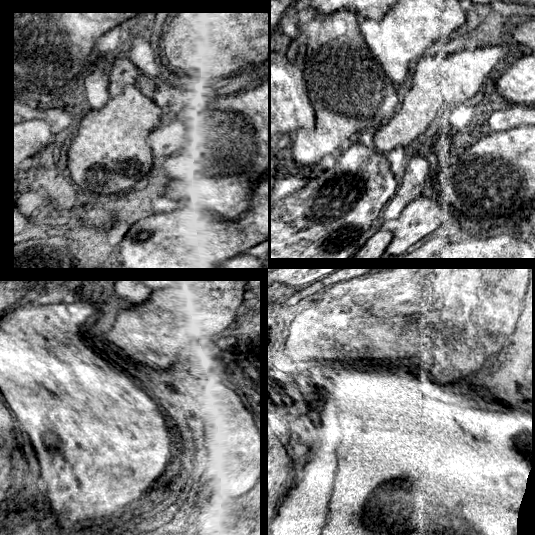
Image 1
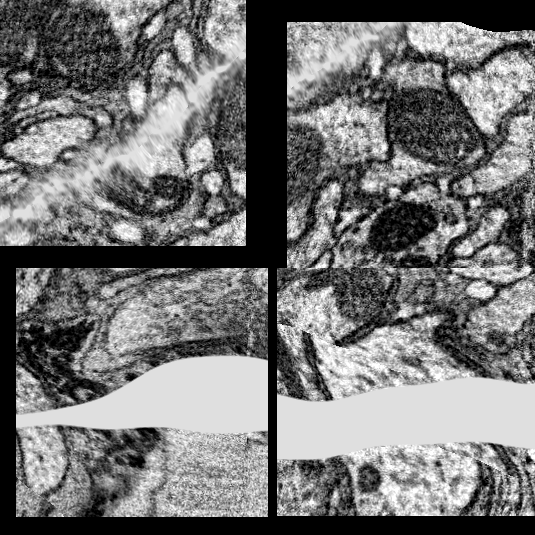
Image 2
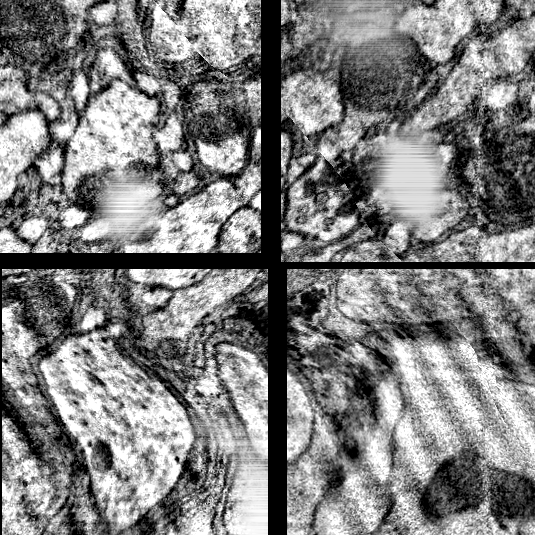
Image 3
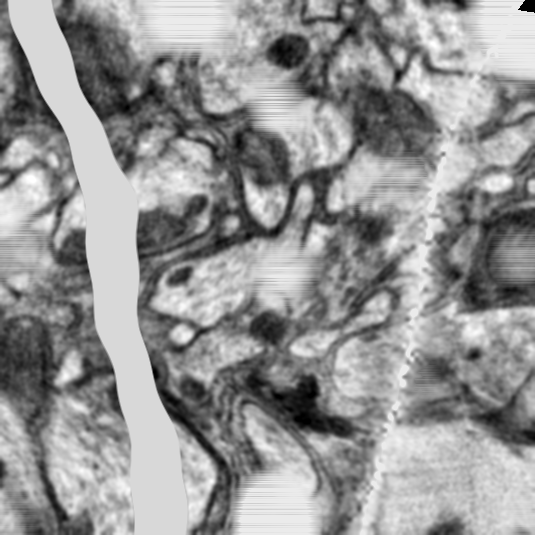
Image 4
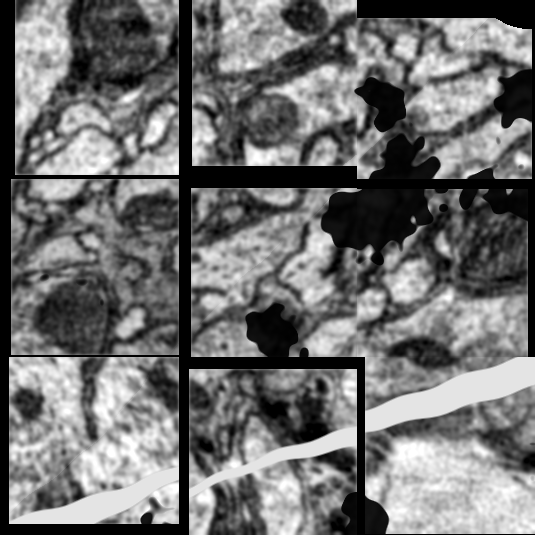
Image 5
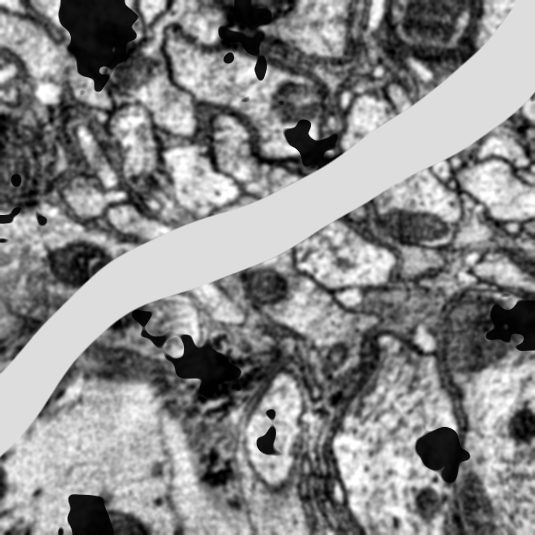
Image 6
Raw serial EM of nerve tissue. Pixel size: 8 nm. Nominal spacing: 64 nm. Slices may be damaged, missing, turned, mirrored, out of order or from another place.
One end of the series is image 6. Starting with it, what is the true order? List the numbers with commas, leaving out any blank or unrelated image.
6, 5, 4, 3, 2, 1

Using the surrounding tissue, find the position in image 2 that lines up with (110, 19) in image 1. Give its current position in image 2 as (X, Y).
(147, 10)

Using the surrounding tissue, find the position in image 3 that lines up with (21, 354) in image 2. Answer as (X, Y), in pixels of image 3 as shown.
(233, 334)

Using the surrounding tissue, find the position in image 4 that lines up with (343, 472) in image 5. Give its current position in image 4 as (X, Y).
(349, 438)

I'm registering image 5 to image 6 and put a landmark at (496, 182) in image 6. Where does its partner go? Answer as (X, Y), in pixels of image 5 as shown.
(87, 154)

